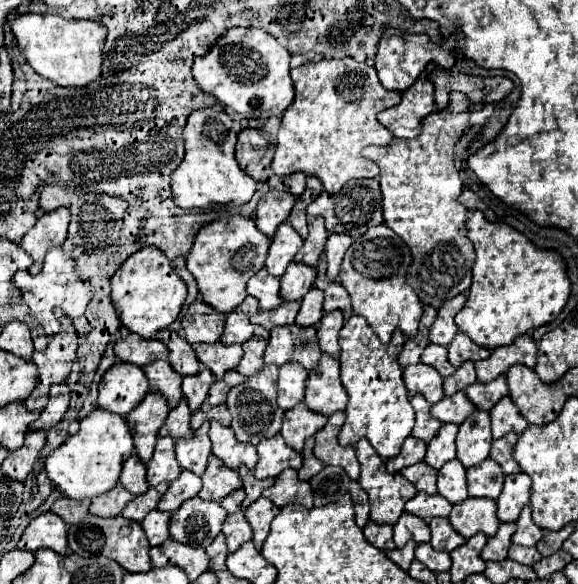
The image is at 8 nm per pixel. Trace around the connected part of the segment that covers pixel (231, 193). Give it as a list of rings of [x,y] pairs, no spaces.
[[[213,107],[197,109],[187,117],[183,131],[185,137],[185,159],[171,173],[171,190],[175,205],[183,209],[209,207],[209,203],[231,203],[243,205],[255,193],[255,179],[251,179],[235,161],[237,131],[233,119],[225,111]]]

